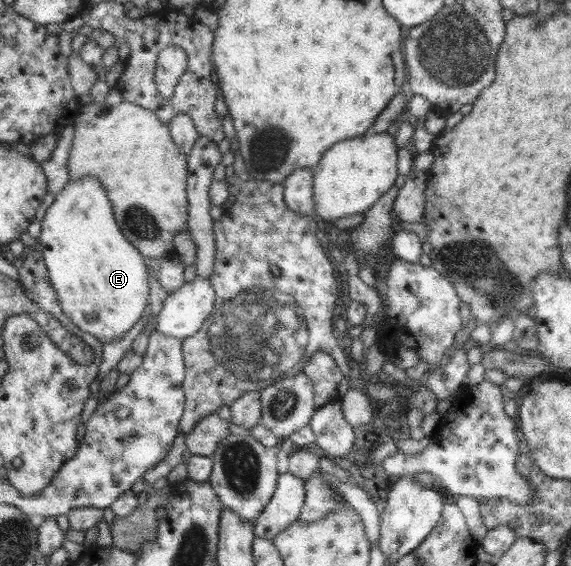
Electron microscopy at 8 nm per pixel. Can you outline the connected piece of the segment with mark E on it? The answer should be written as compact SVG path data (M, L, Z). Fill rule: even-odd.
M82 175L78 179L69 180L64 189L55 196L44 214L41 232L38 234L39 243L44 248L40 252L62 310L80 330L94 335L102 344L121 339L148 312L149 306L145 258L118 228L112 208L100 179L92 175Z

